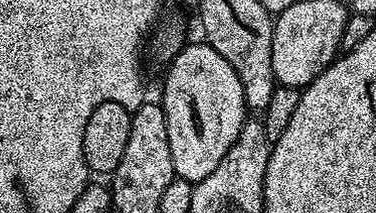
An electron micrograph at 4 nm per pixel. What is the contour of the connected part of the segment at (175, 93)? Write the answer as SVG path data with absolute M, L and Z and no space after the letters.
M189 44L173 53L171 60L174 61L166 72L166 85L162 88L160 103L168 122L168 150L172 150L175 177L196 185L208 178L216 166L220 166L220 158L228 154L232 142L236 142L236 134L240 134L243 122L248 119L248 109L236 70L232 70L232 66L228 66L228 62L224 62L224 58L220 58L210 44Z

